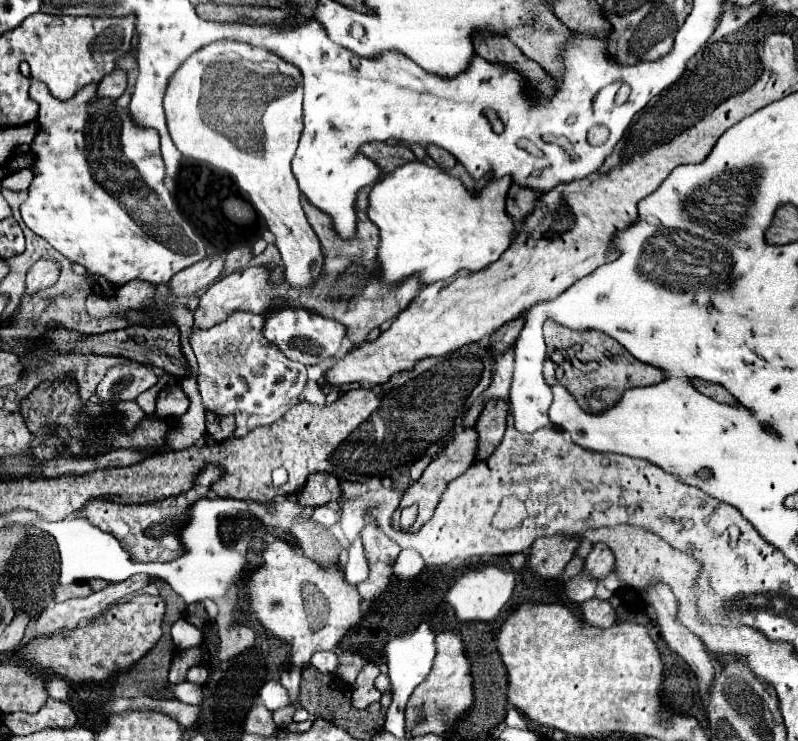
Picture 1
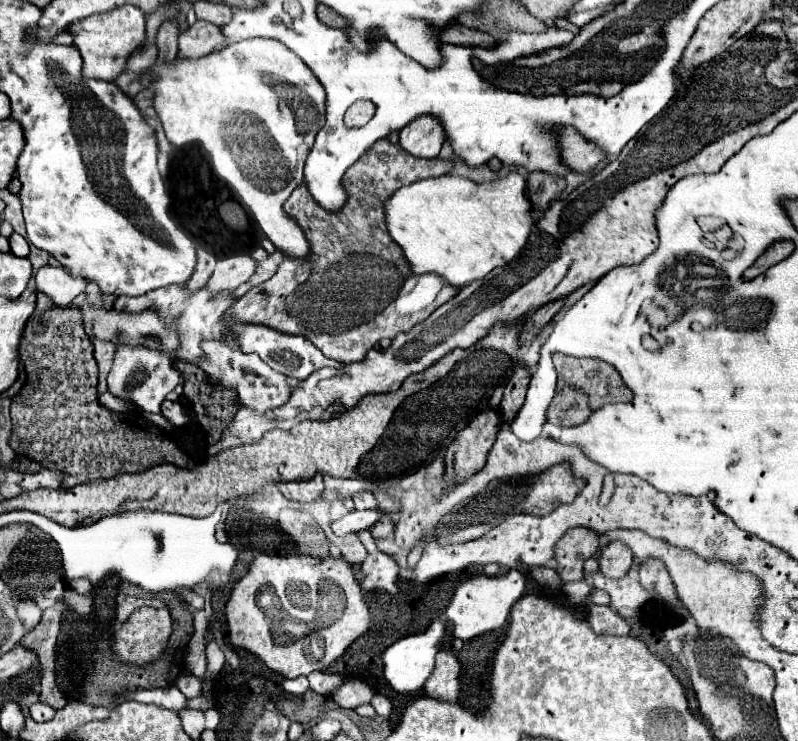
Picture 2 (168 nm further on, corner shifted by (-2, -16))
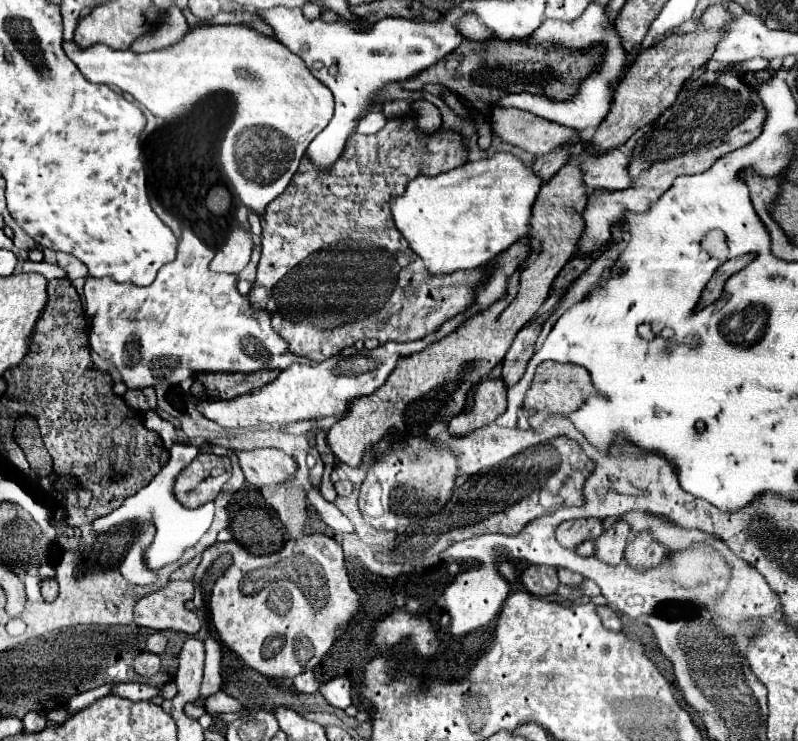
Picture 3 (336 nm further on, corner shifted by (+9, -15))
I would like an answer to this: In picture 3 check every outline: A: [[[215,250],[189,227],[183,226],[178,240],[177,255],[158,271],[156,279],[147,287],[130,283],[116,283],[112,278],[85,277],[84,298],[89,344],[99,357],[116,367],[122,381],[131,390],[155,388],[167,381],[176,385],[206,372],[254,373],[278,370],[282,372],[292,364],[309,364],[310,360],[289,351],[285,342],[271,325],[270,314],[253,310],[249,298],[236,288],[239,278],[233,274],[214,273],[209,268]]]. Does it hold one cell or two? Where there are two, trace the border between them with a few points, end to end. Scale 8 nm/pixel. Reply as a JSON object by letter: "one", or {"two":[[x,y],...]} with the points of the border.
{"A":"one"}

